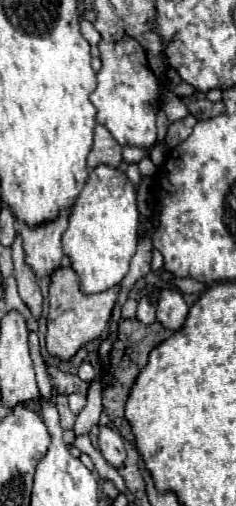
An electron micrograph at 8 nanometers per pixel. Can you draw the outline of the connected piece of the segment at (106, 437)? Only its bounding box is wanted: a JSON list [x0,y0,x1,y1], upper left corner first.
[98,427,126,469]

